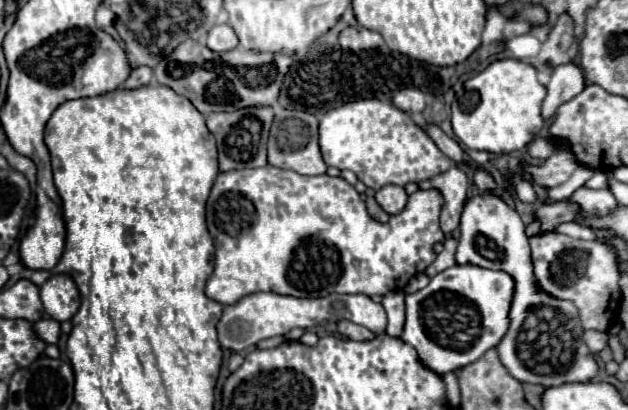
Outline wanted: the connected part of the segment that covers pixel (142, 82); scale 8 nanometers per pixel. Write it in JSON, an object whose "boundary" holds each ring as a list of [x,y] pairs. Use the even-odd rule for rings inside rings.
{"boundary":[[[137,68],[137,70],[131,72],[131,76],[123,84],[123,88],[125,90],[137,90],[137,88],[149,86],[151,80],[153,80],[153,70],[151,68]]]}

